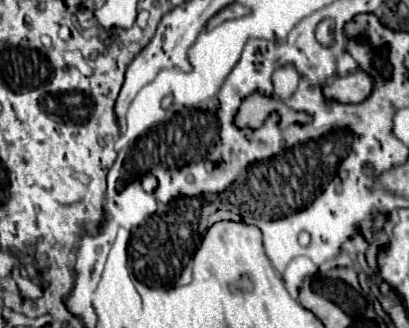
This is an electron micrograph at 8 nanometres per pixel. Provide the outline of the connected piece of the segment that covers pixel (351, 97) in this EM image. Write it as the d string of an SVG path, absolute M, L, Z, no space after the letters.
M357 70L357 72L349 74L349 76L335 76L335 78L331 78L325 84L323 92L331 100L357 104L357 102L367 100L367 96L373 92L373 88L375 88L373 76L369 76L363 70Z

